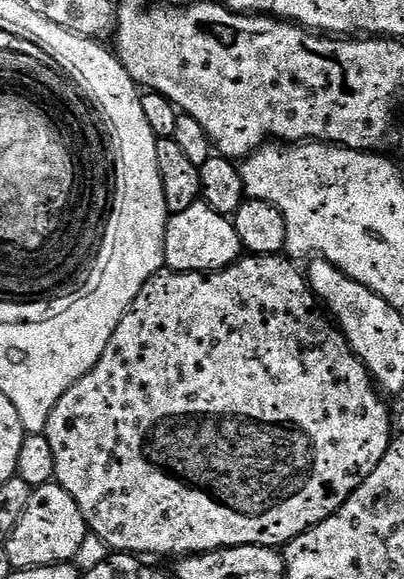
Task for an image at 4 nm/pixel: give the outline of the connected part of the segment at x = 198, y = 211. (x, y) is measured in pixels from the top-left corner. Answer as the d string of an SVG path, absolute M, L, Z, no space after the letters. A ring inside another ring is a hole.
M204 202L188 206L188 210L175 212L170 221L166 223L166 237L164 238L164 254L166 255L165 267L172 272L220 272L233 264L243 255L244 249L240 237L233 223L227 217L221 216Z

